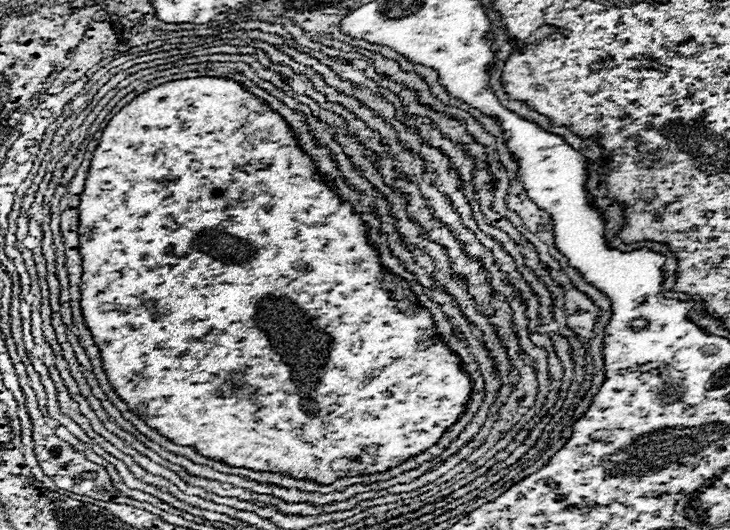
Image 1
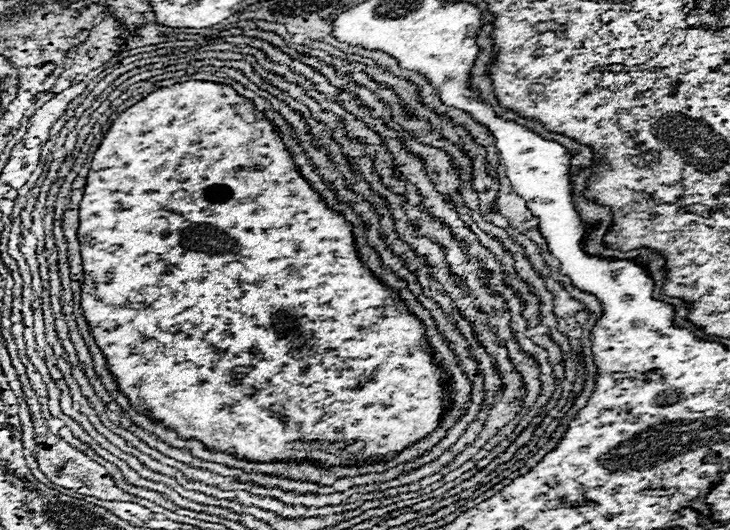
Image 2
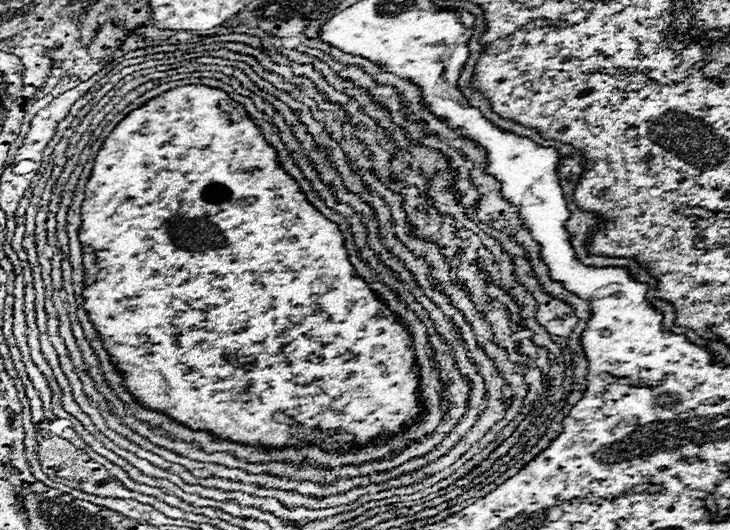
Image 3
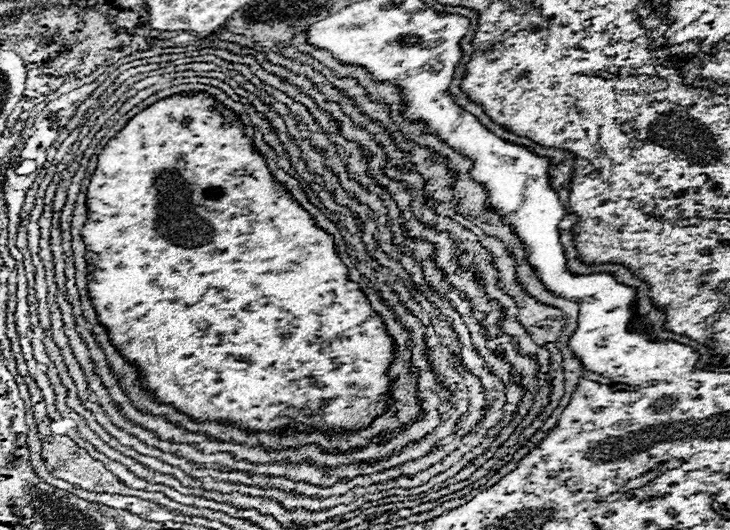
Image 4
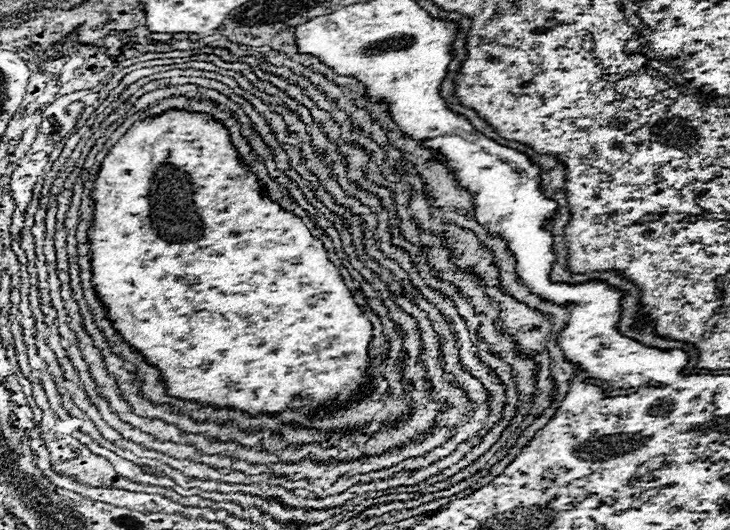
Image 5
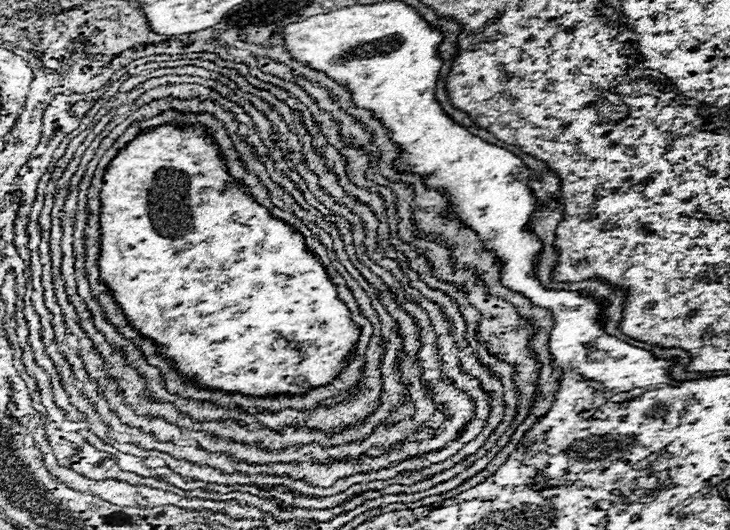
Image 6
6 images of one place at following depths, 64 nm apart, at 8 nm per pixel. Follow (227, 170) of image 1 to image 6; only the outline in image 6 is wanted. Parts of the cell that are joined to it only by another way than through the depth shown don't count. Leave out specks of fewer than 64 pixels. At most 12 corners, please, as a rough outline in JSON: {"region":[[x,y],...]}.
{"region":[[204,128],[100,192],[100,278],[200,386],[328,384],[358,326]]}

